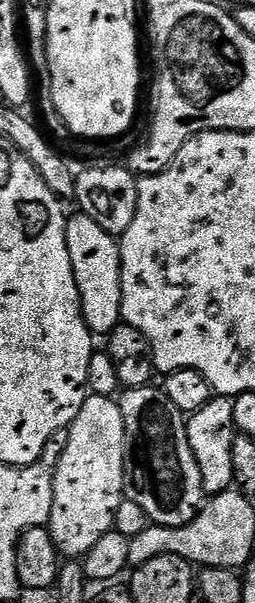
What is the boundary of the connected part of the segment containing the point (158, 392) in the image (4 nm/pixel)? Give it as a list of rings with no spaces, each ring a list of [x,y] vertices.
[[[161,387],[128,388],[121,393],[120,403],[126,427],[126,491],[125,499],[136,502],[144,514],[159,528],[183,528],[192,523],[202,510],[204,489],[196,454],[188,442],[187,417],[168,398]]]

